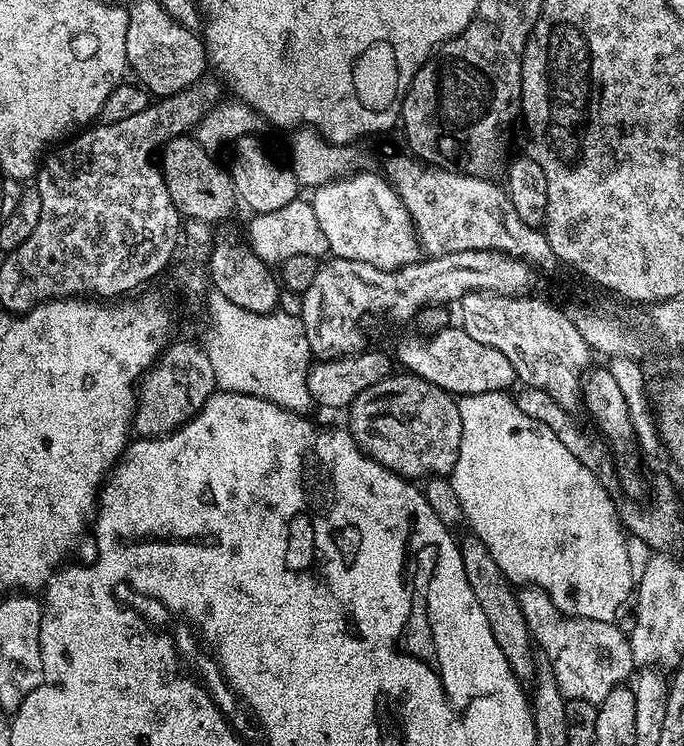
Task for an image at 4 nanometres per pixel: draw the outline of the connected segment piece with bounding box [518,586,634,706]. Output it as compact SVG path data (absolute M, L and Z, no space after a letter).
M537 586L521 587L518 595L535 647L542 653L543 659L544 656L548 659L545 660L547 667L551 668L555 682L567 701L598 706L614 688L623 685L633 675L632 651L625 629L615 628L615 623L602 620L564 617L556 612L555 602L548 597L551 595Z

